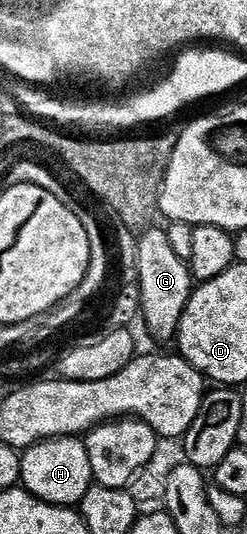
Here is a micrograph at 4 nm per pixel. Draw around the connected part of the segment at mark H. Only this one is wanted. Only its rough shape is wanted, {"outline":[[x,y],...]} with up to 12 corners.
{"outline":[[77,436],[41,440],[21,458],[21,487],[74,508],[95,487]]}

